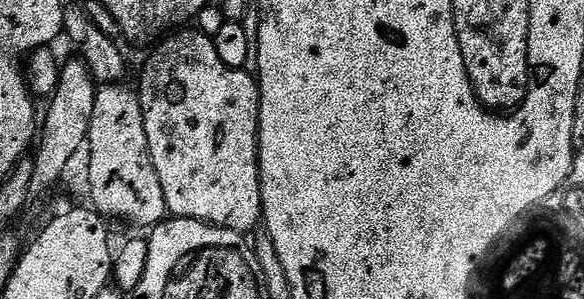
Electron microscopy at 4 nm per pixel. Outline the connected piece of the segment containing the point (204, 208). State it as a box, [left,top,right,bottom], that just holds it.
[136,30,263,234]

